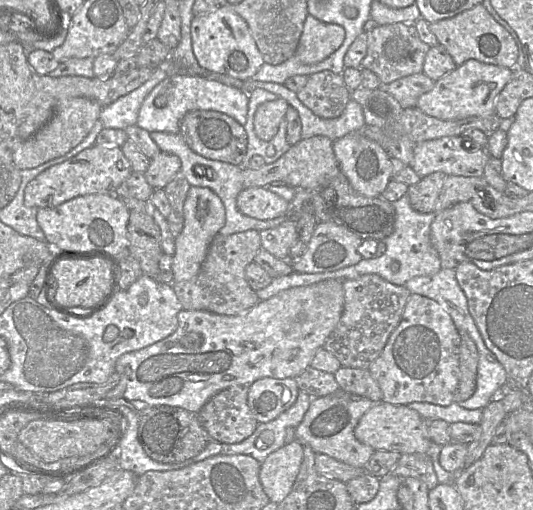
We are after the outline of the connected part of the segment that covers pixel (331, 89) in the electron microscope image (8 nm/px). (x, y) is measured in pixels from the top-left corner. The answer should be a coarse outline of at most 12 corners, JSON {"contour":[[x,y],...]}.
{"contour":[[341,74],[308,75],[296,95],[324,119],[339,117],[351,100]]}

